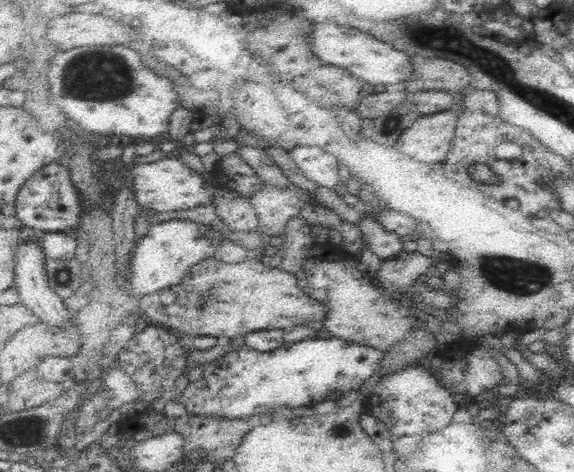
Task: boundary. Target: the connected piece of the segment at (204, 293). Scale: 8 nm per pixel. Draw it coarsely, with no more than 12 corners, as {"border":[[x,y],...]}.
{"border":[[259,260],[194,264],[141,297],[183,339],[320,324],[324,297]]}

